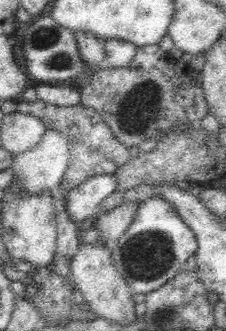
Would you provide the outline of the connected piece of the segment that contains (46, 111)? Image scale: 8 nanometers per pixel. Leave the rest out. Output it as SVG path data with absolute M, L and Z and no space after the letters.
M40 99L32 102L16 100L16 103L18 111L40 118L47 129L58 131L66 137L70 147L70 158L68 169L61 181L64 190L76 187L94 175L114 174L120 166L124 166L131 159L129 148L114 137L111 129L103 122L102 116L82 103L74 106L58 106Z

